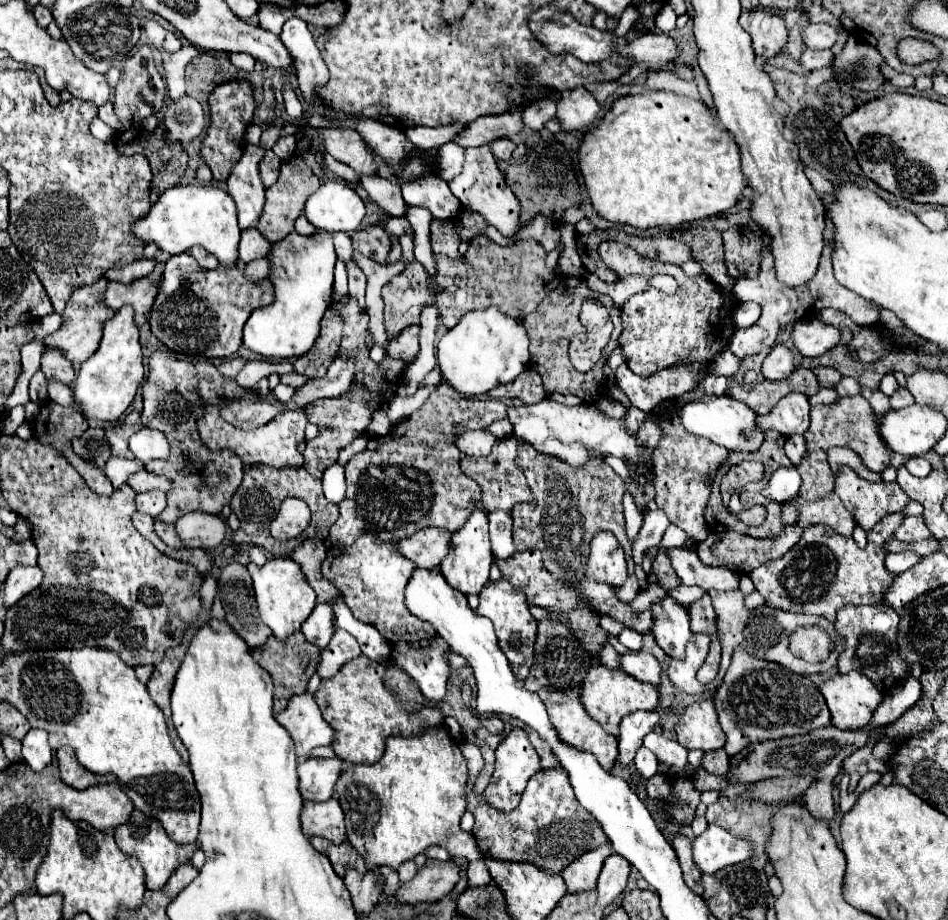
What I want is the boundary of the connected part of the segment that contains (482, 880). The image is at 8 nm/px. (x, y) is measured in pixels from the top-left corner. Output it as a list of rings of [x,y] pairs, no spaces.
[[[484,858],[470,862],[468,866],[468,886],[484,886],[490,882],[490,872],[486,868]]]

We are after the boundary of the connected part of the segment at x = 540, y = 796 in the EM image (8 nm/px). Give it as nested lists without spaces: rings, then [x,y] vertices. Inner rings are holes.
[[[462,744],[462,756],[468,762],[468,810],[474,814],[472,836],[478,842],[482,856],[506,862],[532,862],[548,872],[564,870],[576,856],[604,844],[606,836],[600,824],[576,800],[564,768],[540,770],[522,794],[522,802],[512,812],[502,812],[484,800],[484,794],[474,792],[474,782],[484,768],[484,758],[478,746]]]

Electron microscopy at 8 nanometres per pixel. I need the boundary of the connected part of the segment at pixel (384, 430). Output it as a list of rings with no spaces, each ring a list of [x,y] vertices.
[[[378,409],[374,412],[366,433],[370,436],[386,436],[391,432],[392,426],[386,413],[382,409]]]

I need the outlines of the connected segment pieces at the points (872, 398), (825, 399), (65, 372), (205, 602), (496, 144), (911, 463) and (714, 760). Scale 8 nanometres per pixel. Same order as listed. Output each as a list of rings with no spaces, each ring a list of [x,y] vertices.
[[[862,386],[860,396],[864,396],[864,398],[870,402],[870,406],[876,410],[878,416],[884,416],[884,414],[890,410],[890,400],[888,400],[888,396],[886,396],[884,392],[880,392],[880,390],[870,390],[870,388]]]
[[[820,388],[818,394],[810,396],[808,400],[812,406],[816,406],[816,404],[832,404],[832,402],[836,402],[836,398],[838,398],[838,394],[832,388]]]
[[[46,348],[42,354],[42,372],[46,378],[56,378],[62,380],[64,384],[72,384],[76,378],[76,372],[72,368],[72,362],[64,354],[60,354],[60,348]]]
[[[206,574],[206,576],[204,576],[204,584],[202,584],[202,588],[200,588],[200,598],[202,598],[202,606],[204,606],[204,608],[212,606],[212,600],[214,600],[214,596],[216,596],[216,586],[218,586],[218,582],[216,582],[214,574]]]
[[[504,138],[504,140],[494,140],[494,142],[490,144],[490,152],[492,152],[492,156],[494,156],[496,160],[510,160],[510,154],[512,154],[514,148],[516,148],[516,144],[514,144],[512,140],[508,140],[508,138]]]
[[[914,456],[914,458],[910,458],[904,466],[906,466],[914,476],[920,476],[920,478],[928,476],[928,474],[930,474],[930,470],[932,470],[930,462],[928,462],[924,456]]]
[[[720,748],[716,752],[706,752],[702,758],[702,766],[714,776],[726,776],[730,772],[730,758],[728,754],[724,754],[724,748]]]

